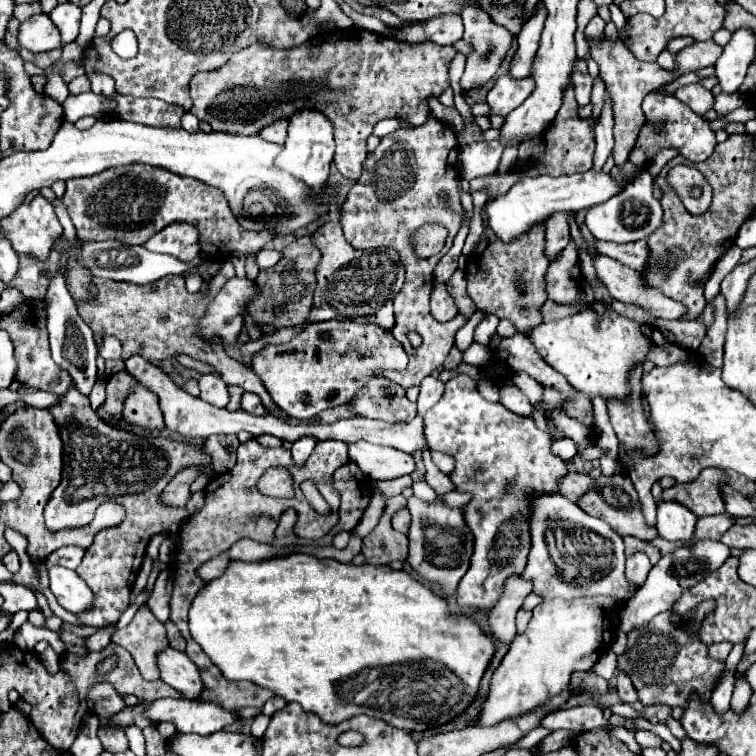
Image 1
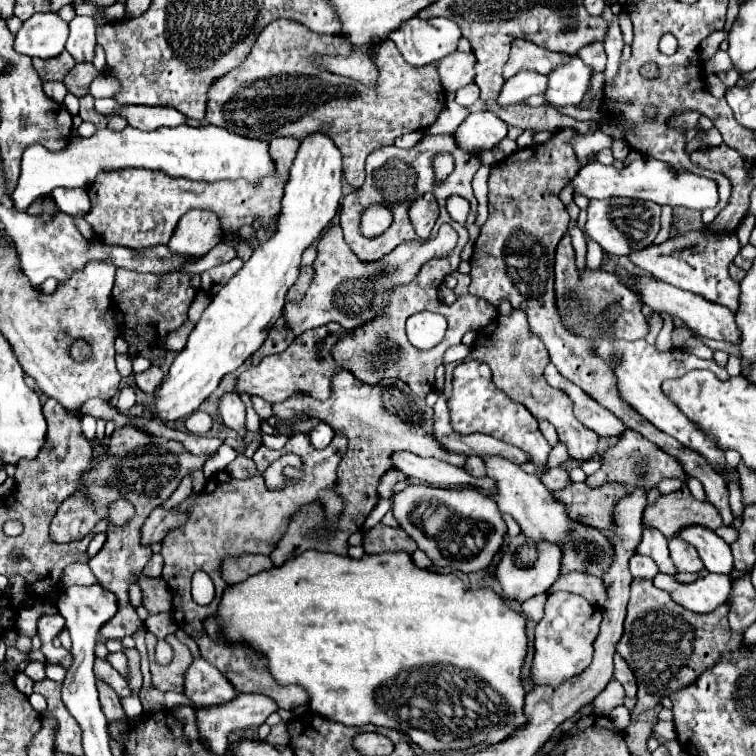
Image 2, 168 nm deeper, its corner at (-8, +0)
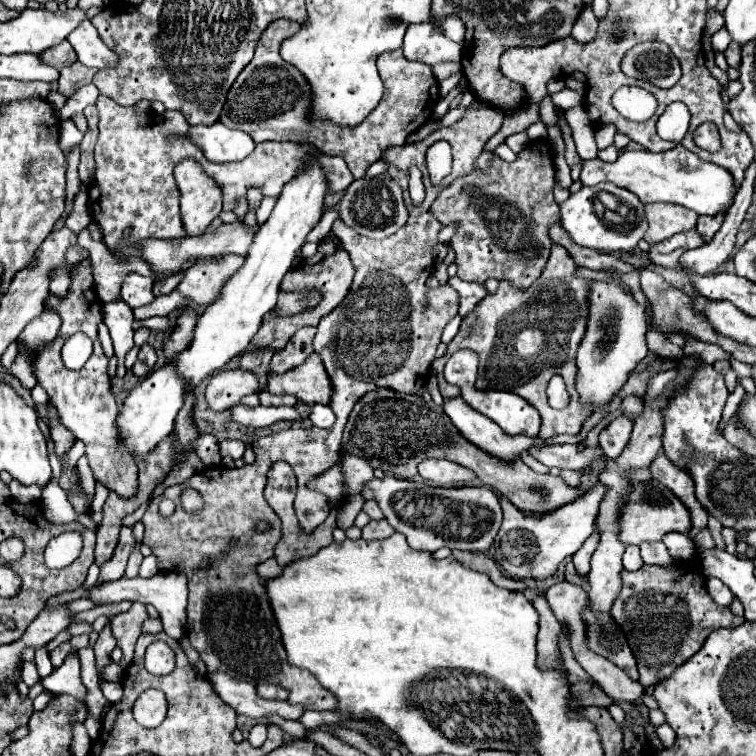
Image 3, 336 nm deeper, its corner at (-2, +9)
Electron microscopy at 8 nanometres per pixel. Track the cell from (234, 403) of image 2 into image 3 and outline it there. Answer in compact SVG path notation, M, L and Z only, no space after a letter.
M238 404L230 412L232 412L234 422L244 424L244 426L252 426L252 428L272 426L272 424L276 424L280 420L290 420L290 422L302 420L302 414L292 406L270 406L270 408L256 406L256 408L250 408L250 406Z

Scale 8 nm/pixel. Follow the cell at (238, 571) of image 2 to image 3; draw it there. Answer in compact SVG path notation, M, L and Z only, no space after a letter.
M272 558L272 560L268 560L266 564L262 564L262 566L258 566L258 576L264 580L264 582L268 582L268 580L272 580L272 578L276 578L276 576L280 576L282 574L282 568L278 566L278 562Z

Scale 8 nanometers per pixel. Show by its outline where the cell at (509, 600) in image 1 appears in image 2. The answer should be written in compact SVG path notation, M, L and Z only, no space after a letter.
M522 535L508 541L508 549L496 567L496 579L502 585L504 597L512 603L524 603L530 597L544 593L556 579L560 571L560 547L552 543L532 543Z

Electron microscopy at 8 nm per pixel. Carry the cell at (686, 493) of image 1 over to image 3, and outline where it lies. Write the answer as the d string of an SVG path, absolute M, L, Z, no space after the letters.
M642 482L636 484L634 490L628 494L628 500L622 508L620 522L618 522L618 540L622 544L642 544L642 542L656 542L668 532L688 532L690 530L690 512L666 486L658 482Z

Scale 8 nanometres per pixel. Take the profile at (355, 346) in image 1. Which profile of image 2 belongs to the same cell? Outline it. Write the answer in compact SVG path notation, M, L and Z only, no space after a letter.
M328 323L318 329L304 331L282 353L264 357L258 365L252 365L250 369L246 369L236 383L236 391L244 391L248 395L258 395L258 397L266 399L268 403L282 403L296 393L310 395L318 401L330 399L332 397L332 377L338 371L344 371L344 367L340 367L340 363L332 357L332 347L336 343L340 343L340 339L344 339L344 335L348 335L348 331L340 323Z

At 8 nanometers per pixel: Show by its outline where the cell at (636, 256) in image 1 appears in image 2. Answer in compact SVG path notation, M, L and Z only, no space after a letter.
M694 231L676 239L668 239L660 245L652 243L640 251L634 251L628 257L634 265L644 269L652 277L736 311L736 295L740 295L740 287L736 281L730 279L728 267L732 259L738 255L738 251L740 243L736 235L706 235L704 231Z

